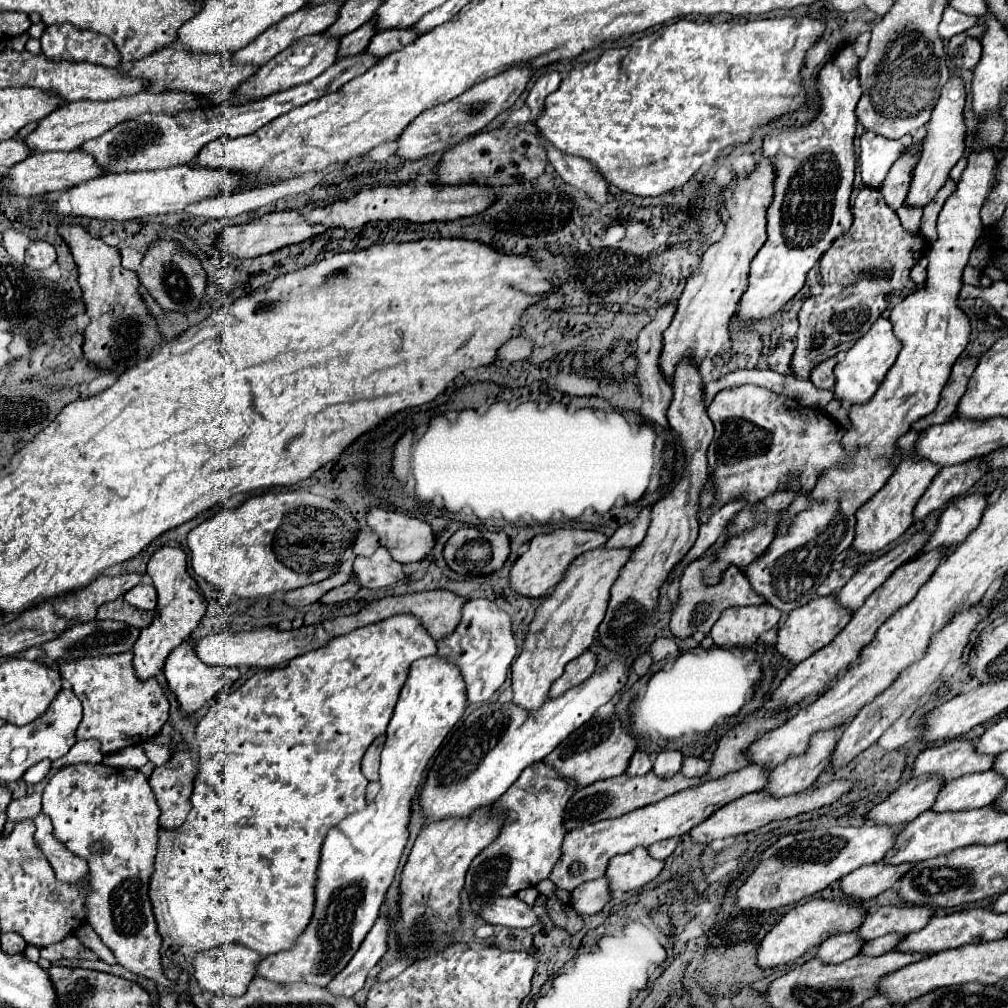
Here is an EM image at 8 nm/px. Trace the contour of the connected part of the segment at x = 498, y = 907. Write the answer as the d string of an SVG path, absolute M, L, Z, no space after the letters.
M507 897L507 899L495 899L495 903L477 909L481 919L491 925L499 927L533 927L539 917L533 907L527 903L519 901L517 897Z

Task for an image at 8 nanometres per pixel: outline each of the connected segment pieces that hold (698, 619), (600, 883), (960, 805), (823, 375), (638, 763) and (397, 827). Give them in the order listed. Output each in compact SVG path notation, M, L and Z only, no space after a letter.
M707 555L707 557L699 557L695 559L693 563L689 563L683 571L683 577L681 577L681 587L679 587L679 597L677 597L677 603L671 611L671 621L669 621L669 627L673 631L675 637L691 637L693 633L705 633L709 635L711 627L715 625L715 621L719 619L719 615L729 609L729 607L735 607L735 605L761 605L761 603L767 603L767 599L759 593L755 593L755 589L751 587L751 583L747 581L745 573L735 567L735 565L729 565L723 575L721 575L721 581L715 583L715 585L707 585L703 575L707 571L707 567L711 567L715 563L715 555Z
M599 877L595 881L587 881L571 891L571 909L579 915L595 915L599 913L609 901L609 887L607 879Z
M991 771L955 779L937 793L931 811L945 813L945 811L967 811L975 807L987 807L991 799L999 795L1005 783L1007 783L1005 779L997 779L997 775L991 775Z
M831 357L827 361L823 361L821 365L817 365L813 371L811 371L811 383L819 389L831 389L835 385L835 375L833 375L833 367L837 365L837 357Z
M635 751L635 755L631 757L629 765L627 765L627 775L631 777L637 777L637 775L645 775L651 771L651 759L645 751Z
M431 655L431 657L417 659L411 665L409 677L401 689L399 701L395 705L395 713L385 733L387 741L381 753L381 779L379 779L381 791L367 805L365 811L349 815L327 833L321 849L319 869L317 869L315 909L313 909L311 923L297 937L295 945L289 951L279 951L279 955L267 955L265 959L261 959L261 963L257 965L257 975L283 985L303 981L317 987L327 987L327 983L345 969L345 965L357 953L361 941L365 939L365 935L369 933L369 929L379 917L379 907L385 899L385 891L393 881L405 843L409 839L407 823L411 815L411 799L417 795L419 785L423 783L423 771L427 767L427 761L439 749L439 745L443 743L451 727L463 717L465 707L467 707L467 687L459 667L453 661L443 659L439 655Z

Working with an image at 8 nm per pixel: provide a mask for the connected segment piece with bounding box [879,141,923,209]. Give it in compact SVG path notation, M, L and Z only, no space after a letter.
M923 141L919 143L919 147L911 145L901 159L897 159L893 163L893 167L887 173L887 179L883 181L883 185L879 187L879 193L883 195L883 199L887 201L889 207L899 209L899 203L905 201L905 195L909 191L909 179L911 179L911 171L917 165L919 157L923 151Z

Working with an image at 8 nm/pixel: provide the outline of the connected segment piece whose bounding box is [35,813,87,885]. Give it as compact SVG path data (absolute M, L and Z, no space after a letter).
M39 813L35 817L35 827L37 827L35 843L41 849L41 853L45 855L45 859L51 863L57 879L61 879L65 883L79 885L83 881L83 875L87 875L87 861L79 859L77 855L67 851L63 847L63 843L59 843L53 837L51 821L47 819L47 815Z

